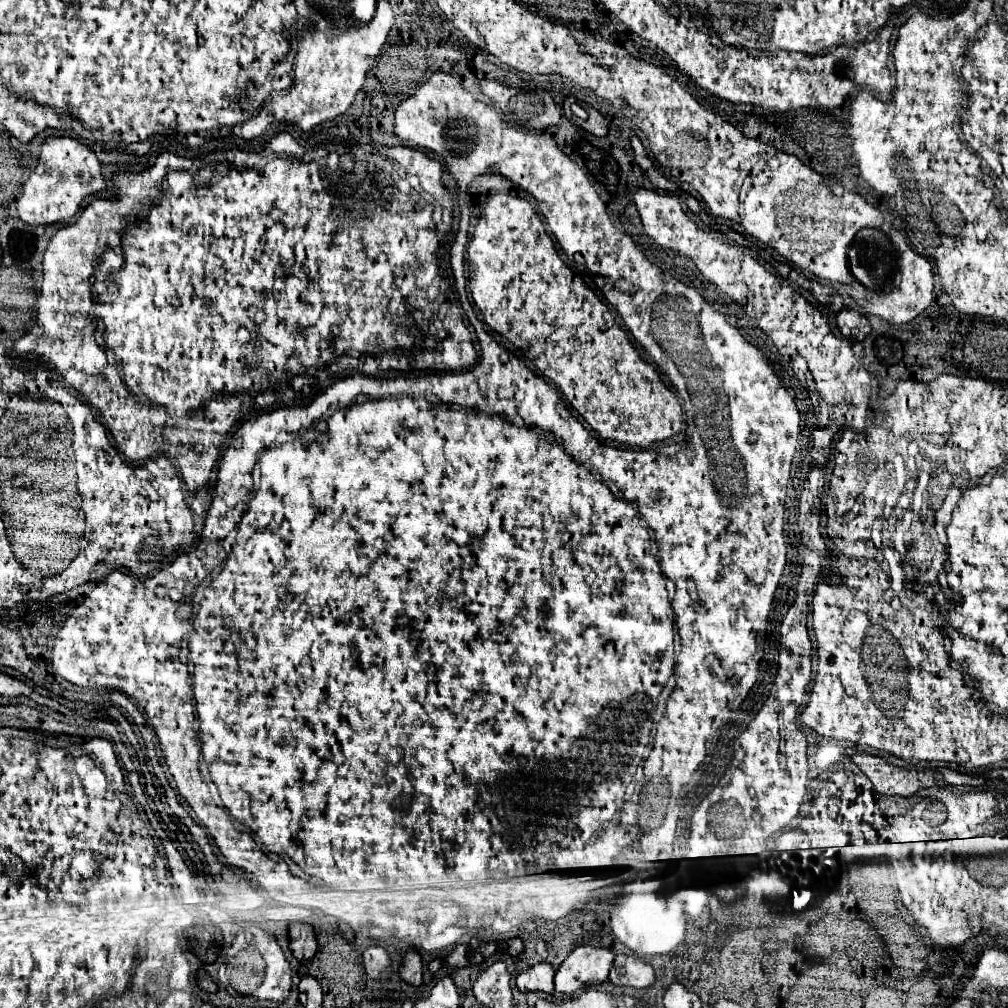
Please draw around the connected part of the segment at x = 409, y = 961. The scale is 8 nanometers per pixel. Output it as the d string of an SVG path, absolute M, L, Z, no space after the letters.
M414 949L406 951L406 955L402 959L402 967L398 973L400 973L402 981L406 981L408 985L418 987L422 983L422 959Z

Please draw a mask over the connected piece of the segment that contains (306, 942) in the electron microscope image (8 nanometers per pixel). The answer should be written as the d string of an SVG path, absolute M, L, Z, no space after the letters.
M290 923L288 935L290 935L290 951L298 961L308 961L314 957L318 943L316 943L314 929L310 925Z

